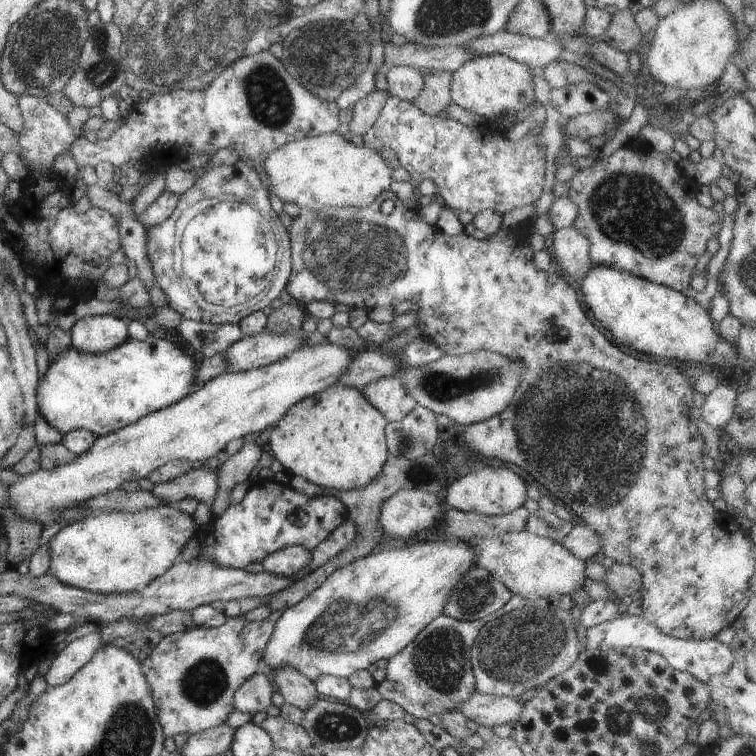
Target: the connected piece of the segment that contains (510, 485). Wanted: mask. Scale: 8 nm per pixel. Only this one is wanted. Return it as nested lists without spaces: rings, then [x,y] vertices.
[[[481,465],[477,470],[471,470],[460,478],[456,478],[441,498],[444,506],[455,510],[499,516],[521,507],[527,498],[525,490],[527,490],[526,482],[510,469]]]

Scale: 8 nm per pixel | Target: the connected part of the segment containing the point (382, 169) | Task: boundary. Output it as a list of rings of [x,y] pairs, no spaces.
[[[342,131],[323,133],[314,137],[303,137],[293,142],[288,142],[283,146],[273,150],[265,160],[263,160],[264,175],[269,178],[268,194],[277,196],[281,202],[295,204],[307,210],[321,210],[335,206],[337,208],[345,206],[355,206],[363,208],[369,206],[377,194],[387,189],[391,184],[391,171],[379,151],[371,150],[367,146],[355,146],[352,142],[347,142],[342,135]]]

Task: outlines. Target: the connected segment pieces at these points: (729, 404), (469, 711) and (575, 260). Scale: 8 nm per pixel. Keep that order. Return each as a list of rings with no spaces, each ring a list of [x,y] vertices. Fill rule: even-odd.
[[[719,381],[717,388],[706,395],[700,406],[703,422],[720,432],[727,420],[733,416],[735,396],[736,393],[731,388]]]
[[[475,691],[465,702],[457,704],[453,711],[461,712],[477,725],[492,728],[500,724],[517,722],[523,703],[517,697],[498,697]]]
[[[563,227],[554,229],[552,232],[552,250],[554,258],[557,260],[558,271],[561,276],[568,275],[573,277],[575,282],[577,278],[585,278],[589,272],[592,262],[589,258],[589,240],[575,232],[573,227]]]

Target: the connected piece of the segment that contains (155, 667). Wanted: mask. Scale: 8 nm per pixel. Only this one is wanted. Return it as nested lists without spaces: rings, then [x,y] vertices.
[[[239,615],[236,617],[229,617],[226,621],[221,624],[221,626],[216,627],[200,627],[195,626],[195,628],[189,628],[189,630],[185,630],[178,633],[171,633],[169,635],[164,636],[157,642],[157,645],[147,658],[145,658],[141,665],[141,672],[143,672],[143,676],[145,676],[145,682],[147,686],[149,686],[149,694],[151,694],[151,698],[153,698],[153,702],[155,702],[155,708],[158,710],[157,714],[157,722],[159,722],[159,726],[161,726],[161,732],[163,732],[163,736],[173,736],[175,734],[179,734],[179,732],[183,732],[183,734],[195,734],[203,729],[208,729],[214,726],[217,726],[221,723],[224,723],[227,720],[227,715],[234,709],[233,708],[233,693],[237,690],[237,687],[251,674],[255,673],[257,670],[257,662],[259,658],[262,658],[262,653],[264,652],[265,644],[267,644],[267,640],[269,640],[269,635],[273,632],[273,624],[269,622],[269,620],[263,619],[262,621],[255,620],[253,622],[247,622],[247,620],[243,620]]]

